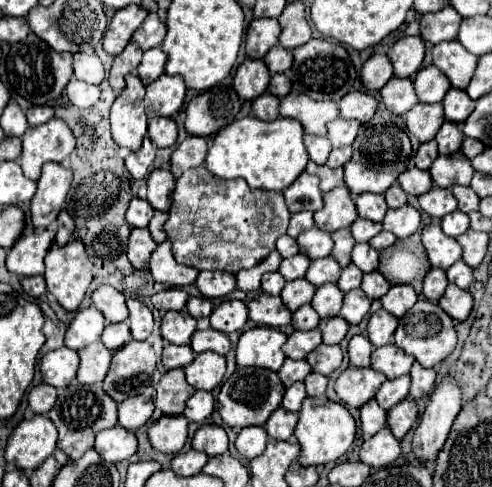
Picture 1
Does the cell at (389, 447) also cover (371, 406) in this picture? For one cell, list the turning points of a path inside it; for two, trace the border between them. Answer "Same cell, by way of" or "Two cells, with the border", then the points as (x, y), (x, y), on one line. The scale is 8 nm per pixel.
Two cells, with the border (365, 438), (373, 437), (374, 435), (376, 435), (376, 433), (378, 433), (378, 431), (382, 430), (382, 427), (387, 426)

